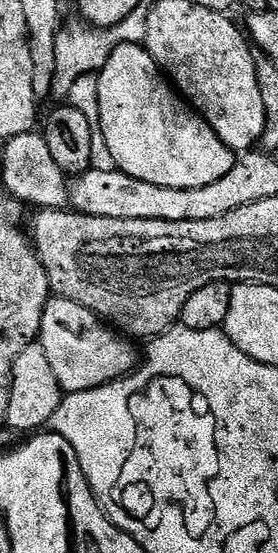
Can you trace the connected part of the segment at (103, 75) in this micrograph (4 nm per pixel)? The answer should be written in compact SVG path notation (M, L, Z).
M122 44L112 52L102 71L97 73L100 86L100 127L117 171L150 182L152 186L169 188L199 188L212 182L220 182L228 170L232 170L236 154L212 130L203 116L199 116L166 79L158 63L145 46Z

